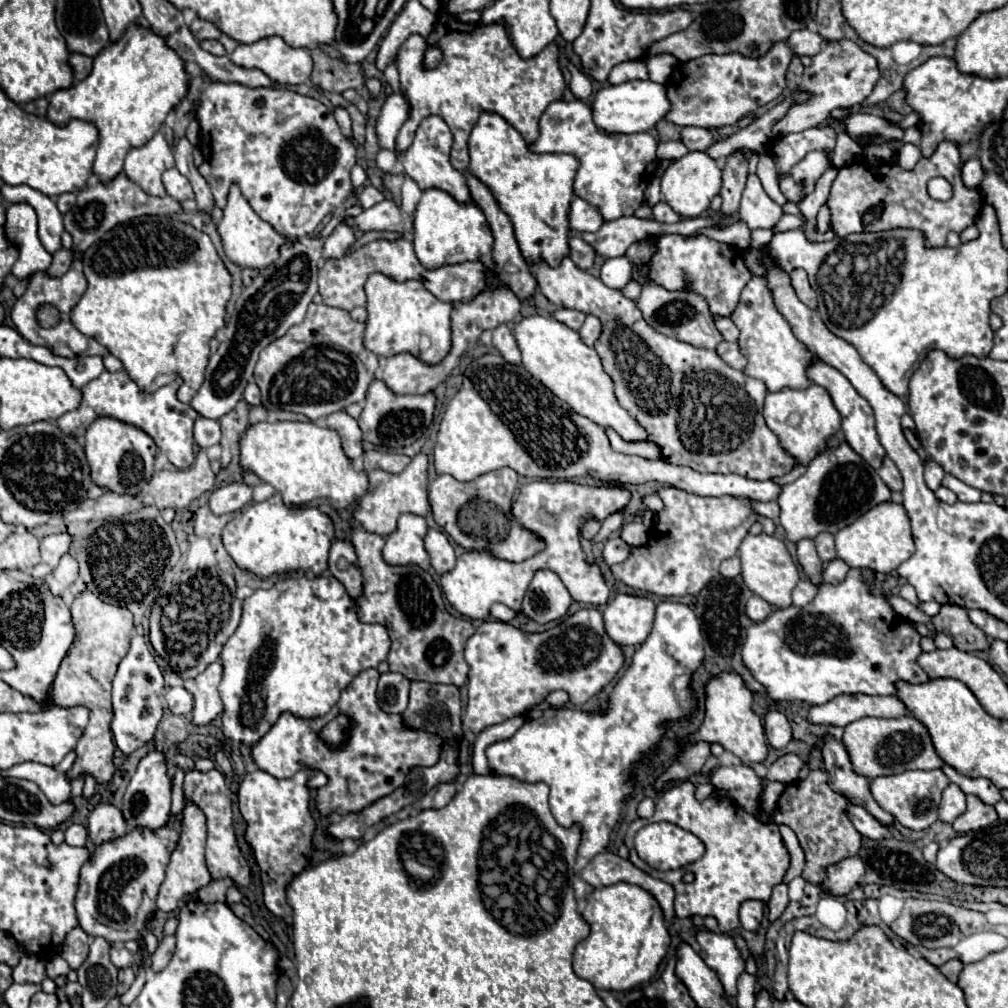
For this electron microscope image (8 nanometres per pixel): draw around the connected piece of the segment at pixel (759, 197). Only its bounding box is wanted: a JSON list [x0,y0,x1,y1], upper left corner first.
[741,174,781,230]

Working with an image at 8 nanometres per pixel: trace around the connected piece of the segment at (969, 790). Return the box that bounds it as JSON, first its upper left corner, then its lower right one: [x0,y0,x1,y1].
[941,766,1003,804]

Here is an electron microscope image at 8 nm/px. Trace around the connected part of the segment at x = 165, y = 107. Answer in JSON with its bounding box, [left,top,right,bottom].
[47,24,187,180]

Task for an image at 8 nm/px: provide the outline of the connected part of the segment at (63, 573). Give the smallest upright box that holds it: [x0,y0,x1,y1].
[45,554,79,596]

